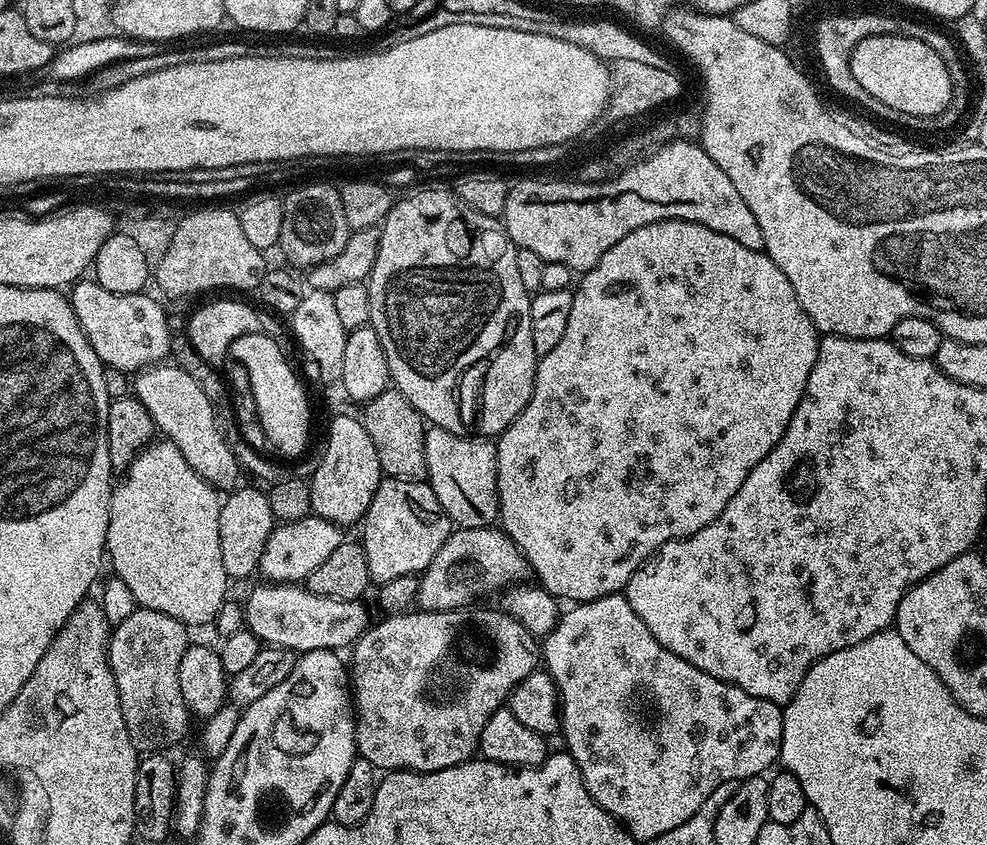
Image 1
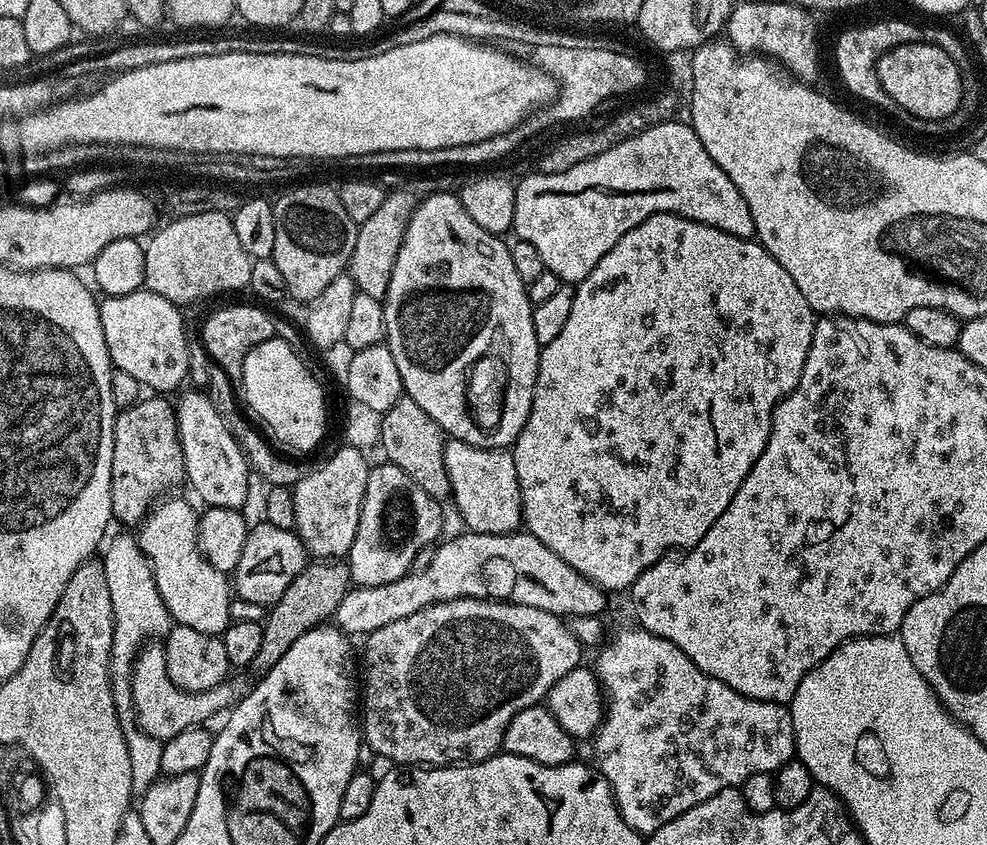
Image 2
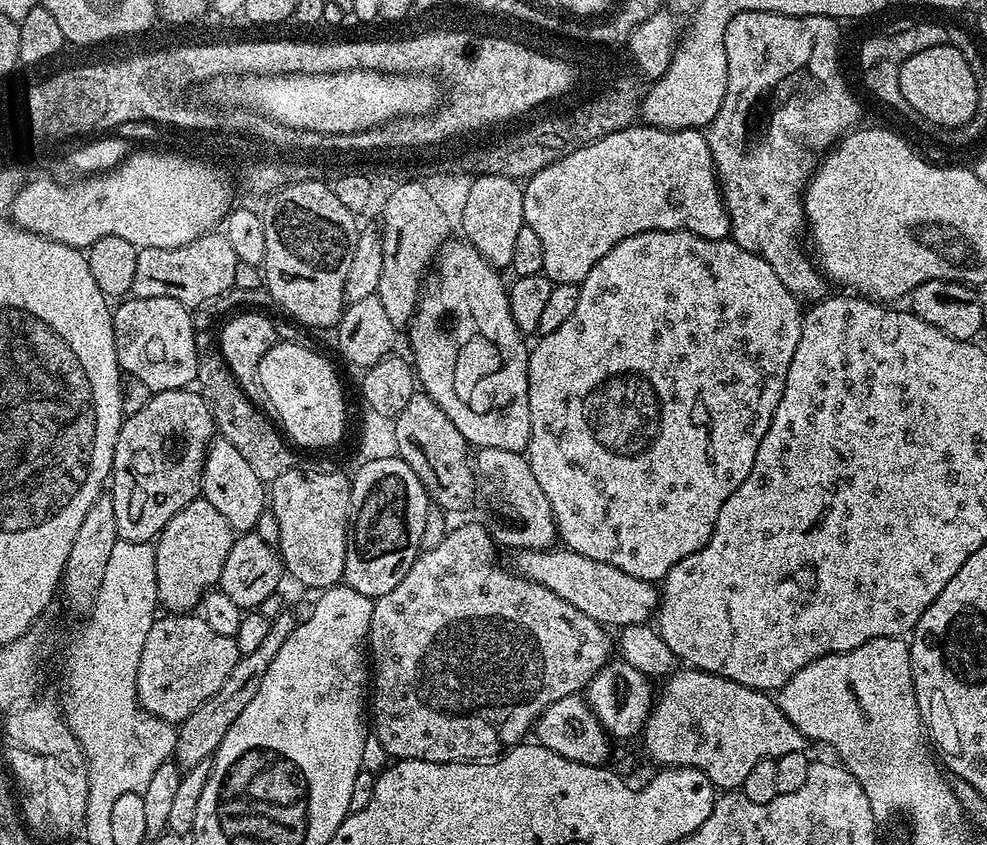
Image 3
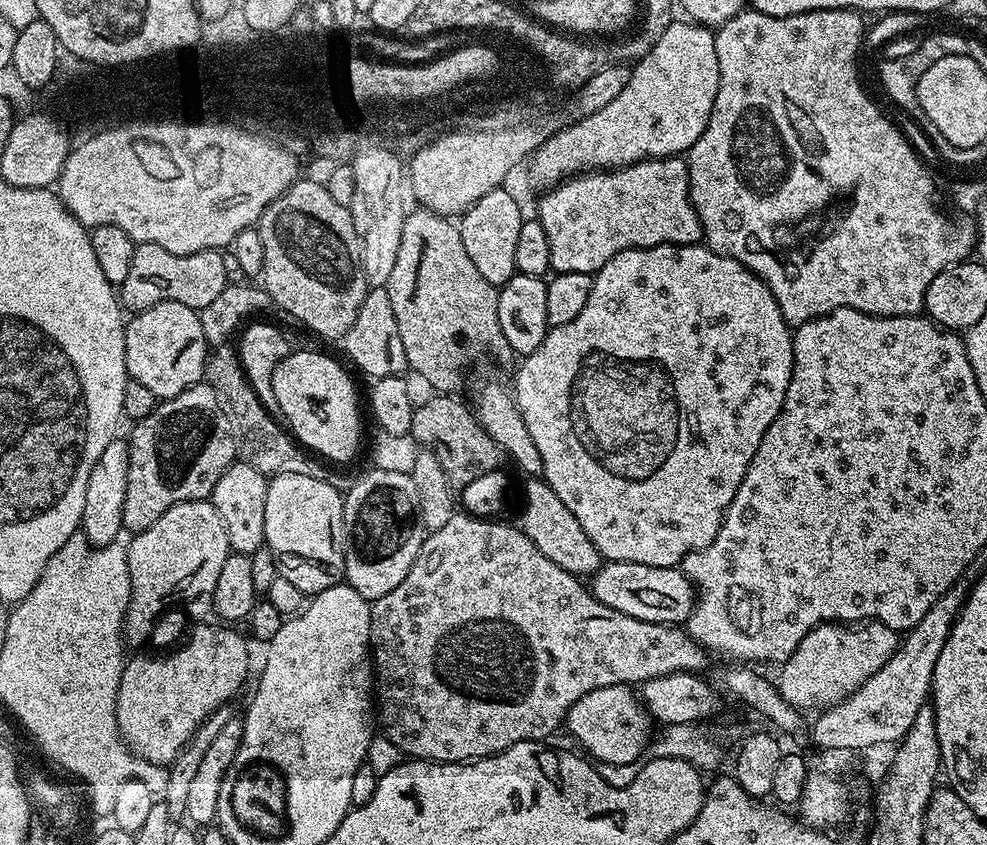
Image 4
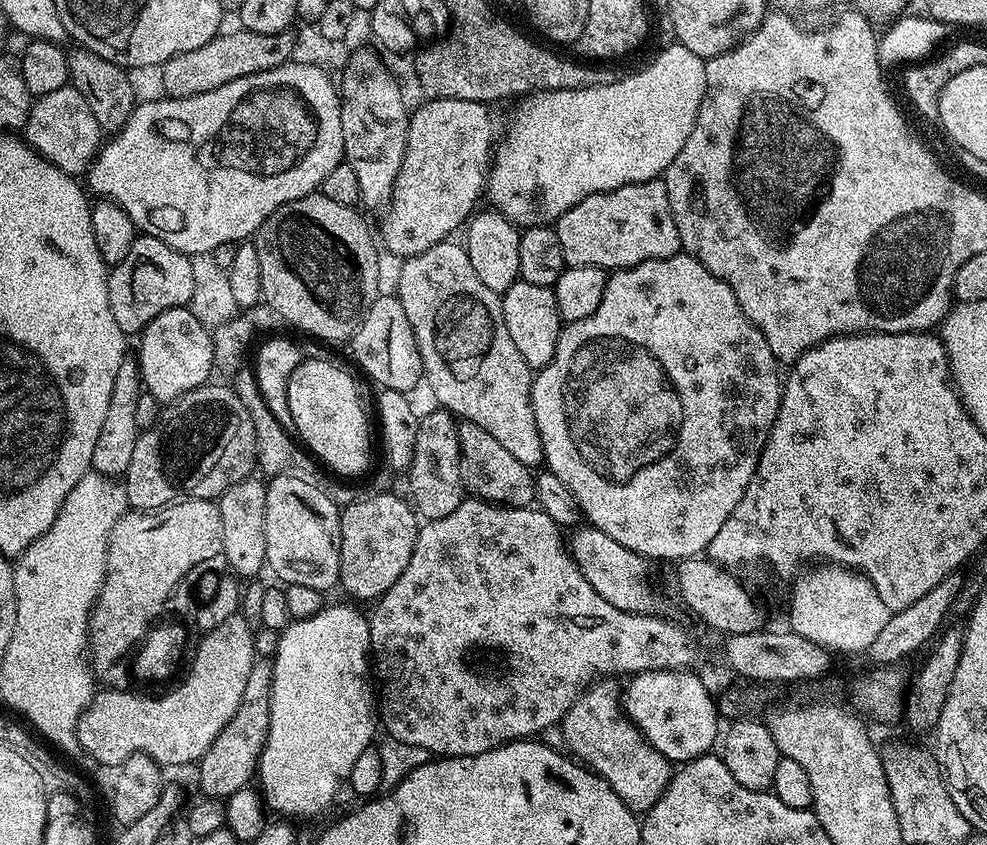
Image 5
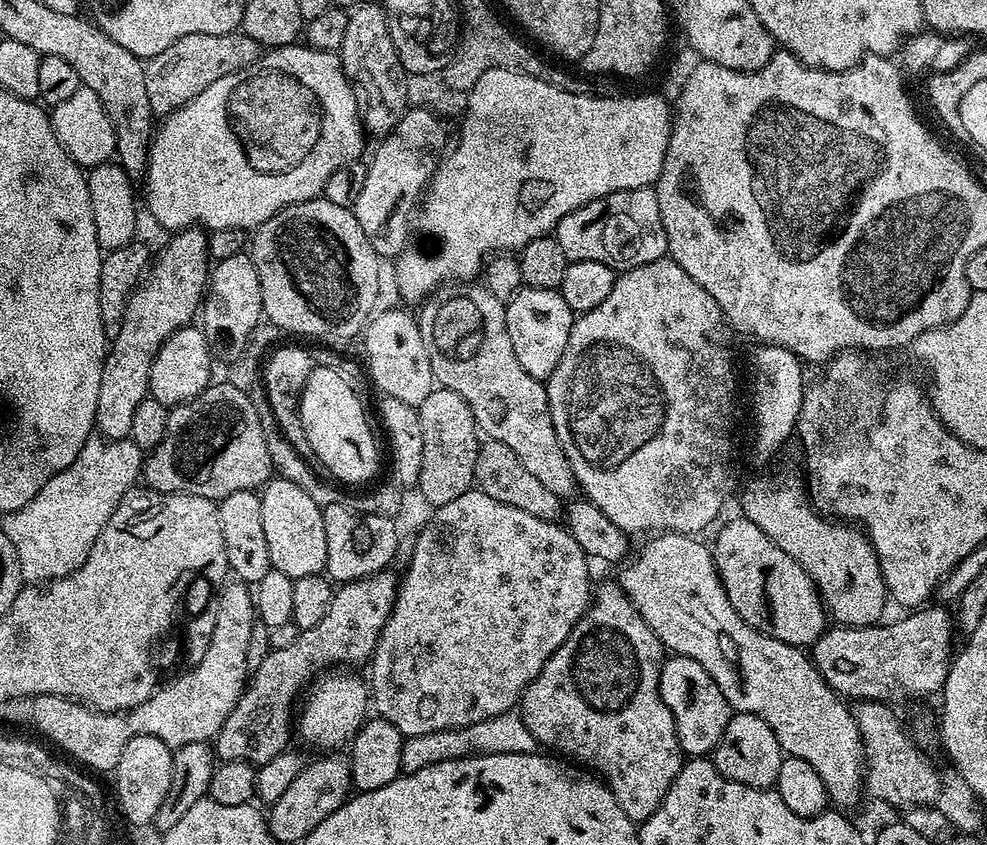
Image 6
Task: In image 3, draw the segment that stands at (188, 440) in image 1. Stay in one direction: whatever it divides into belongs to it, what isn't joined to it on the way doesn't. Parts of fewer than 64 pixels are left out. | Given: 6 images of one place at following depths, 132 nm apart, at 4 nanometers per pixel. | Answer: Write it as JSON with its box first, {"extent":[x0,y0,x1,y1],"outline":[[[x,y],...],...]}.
{"extent":[202,438,266,534],"outline":[[[223,438],[213,439],[208,447],[206,462],[204,463],[204,482],[202,496],[230,522],[233,533],[243,534],[255,529],[258,518],[266,511],[266,484],[254,474],[254,469],[246,463],[246,458],[230,446],[230,442]]]}

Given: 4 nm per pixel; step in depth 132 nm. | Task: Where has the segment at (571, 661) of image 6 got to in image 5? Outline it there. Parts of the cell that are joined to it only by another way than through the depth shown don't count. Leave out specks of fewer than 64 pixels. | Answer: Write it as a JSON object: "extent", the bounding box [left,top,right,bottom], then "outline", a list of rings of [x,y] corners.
{"extent":[559,678,674,814],"outline":[[[600,678],[588,685],[560,721],[559,731],[564,731],[564,740],[568,743],[567,751],[571,753],[577,761],[583,762],[593,772],[603,778],[612,787],[614,794],[626,802],[626,806],[631,812],[637,814],[647,814],[656,805],[658,798],[666,790],[666,786],[672,781],[674,765],[672,761],[666,759],[658,750],[650,746],[650,742],[643,734],[636,729],[636,725],[624,715],[622,707],[622,688],[615,679]]]}

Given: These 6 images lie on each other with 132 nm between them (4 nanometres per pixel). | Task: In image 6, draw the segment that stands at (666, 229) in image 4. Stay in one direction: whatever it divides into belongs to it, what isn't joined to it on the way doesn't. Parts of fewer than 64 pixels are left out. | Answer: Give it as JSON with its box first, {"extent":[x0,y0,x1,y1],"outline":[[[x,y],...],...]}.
{"extent":[554,186,668,270],"outline":[[[652,186],[606,194],[582,206],[558,222],[554,235],[570,262],[602,262],[627,270],[668,256],[666,226],[662,226],[662,210],[658,210],[656,189]]]}

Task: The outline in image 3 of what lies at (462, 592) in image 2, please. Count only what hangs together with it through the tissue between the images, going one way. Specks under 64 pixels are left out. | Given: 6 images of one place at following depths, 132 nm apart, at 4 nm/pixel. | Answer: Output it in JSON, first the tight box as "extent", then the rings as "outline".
{"extent":[515,546,661,630],"outline":[[[563,546],[550,548],[525,548],[517,551],[515,571],[536,584],[554,590],[558,598],[566,598],[570,606],[582,610],[586,618],[619,630],[631,624],[647,624],[660,607],[661,589],[653,581],[634,578],[618,566],[606,566],[606,562],[594,562],[582,554]]]}

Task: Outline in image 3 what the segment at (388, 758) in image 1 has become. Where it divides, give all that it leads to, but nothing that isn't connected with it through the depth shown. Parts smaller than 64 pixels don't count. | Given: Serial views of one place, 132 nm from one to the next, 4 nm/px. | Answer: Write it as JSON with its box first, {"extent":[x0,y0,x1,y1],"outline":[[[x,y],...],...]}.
{"extent":[368,524,614,764],"outline":[[[464,524],[461,528],[453,527],[438,542],[438,546],[424,548],[417,556],[414,566],[406,570],[406,578],[390,590],[390,594],[375,597],[368,631],[370,645],[370,724],[378,742],[388,751],[389,757],[396,760],[425,760],[439,764],[467,764],[469,762],[487,762],[505,750],[521,743],[524,736],[533,731],[536,720],[558,698],[566,698],[583,693],[587,689],[590,678],[602,670],[614,656],[614,640],[608,637],[609,629],[603,624],[594,622],[594,618],[586,618],[582,610],[570,606],[566,598],[558,598],[554,590],[546,590],[546,586],[527,580],[515,571],[503,568],[496,561],[498,545],[488,533],[487,527],[480,524]]]}

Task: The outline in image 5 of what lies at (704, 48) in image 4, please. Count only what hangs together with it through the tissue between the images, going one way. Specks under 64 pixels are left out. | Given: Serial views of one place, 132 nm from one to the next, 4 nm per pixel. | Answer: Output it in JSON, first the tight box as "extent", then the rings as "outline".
{"extent":[486,42,706,229],"outline":[[[672,42],[669,48],[664,48],[645,68],[640,68],[637,72],[632,72],[629,76],[624,76],[621,80],[609,79],[606,84],[599,84],[593,88],[579,88],[578,90],[558,90],[553,88],[542,92],[533,92],[525,95],[519,101],[516,113],[512,116],[512,121],[506,124],[506,135],[499,141],[494,152],[492,161],[492,171],[489,173],[486,185],[486,200],[489,200],[491,207],[500,212],[506,219],[521,229],[533,228],[539,224],[549,226],[555,225],[566,210],[578,206],[586,198],[590,198],[599,192],[609,192],[615,188],[621,188],[627,184],[637,184],[663,177],[664,171],[678,158],[678,150],[682,150],[686,138],[690,138],[690,130],[694,130],[694,122],[698,118],[698,110],[702,106],[702,98],[706,94],[706,66],[705,57],[694,54],[686,50],[686,46]]]}

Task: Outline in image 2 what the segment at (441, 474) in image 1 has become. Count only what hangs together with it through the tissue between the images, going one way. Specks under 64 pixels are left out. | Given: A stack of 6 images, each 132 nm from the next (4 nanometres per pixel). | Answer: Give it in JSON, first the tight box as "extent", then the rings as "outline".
{"extent":[444,439,524,534],"outline":[[[449,439],[444,445],[444,461],[446,474],[450,474],[452,487],[450,500],[451,503],[456,503],[456,508],[464,519],[463,527],[467,531],[478,534],[506,534],[517,531],[521,527],[524,518],[522,494],[518,486],[518,470],[514,470],[514,458],[511,451],[503,448],[479,448],[461,440]]]}

